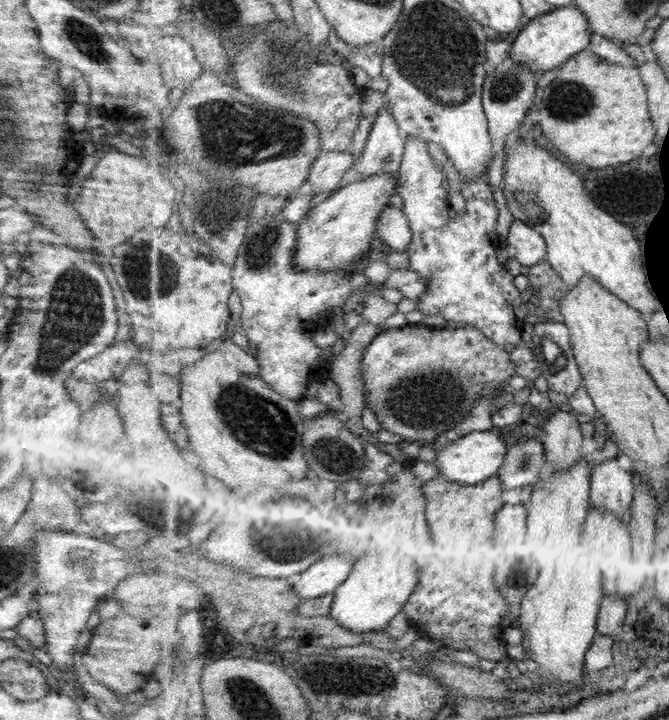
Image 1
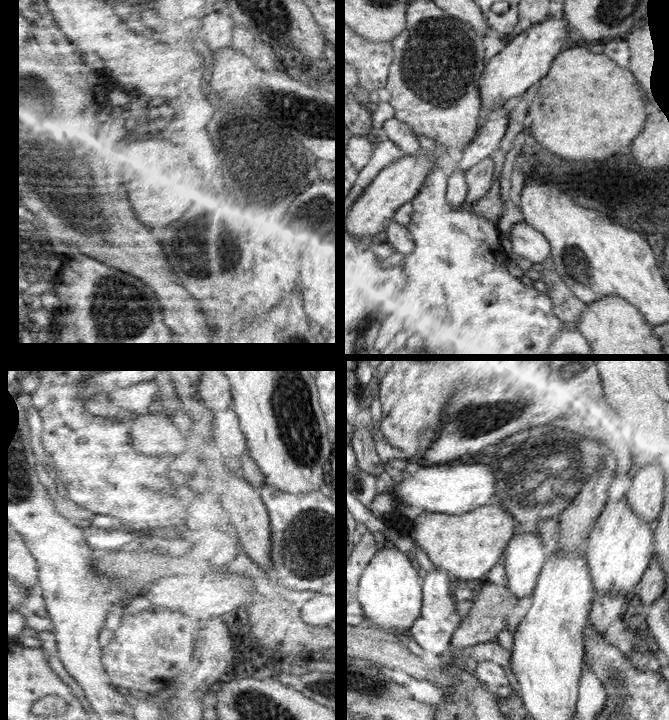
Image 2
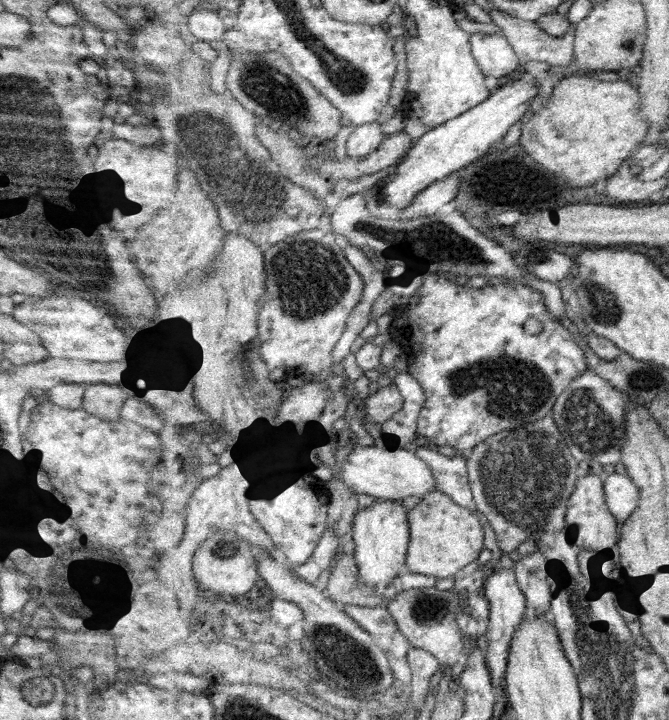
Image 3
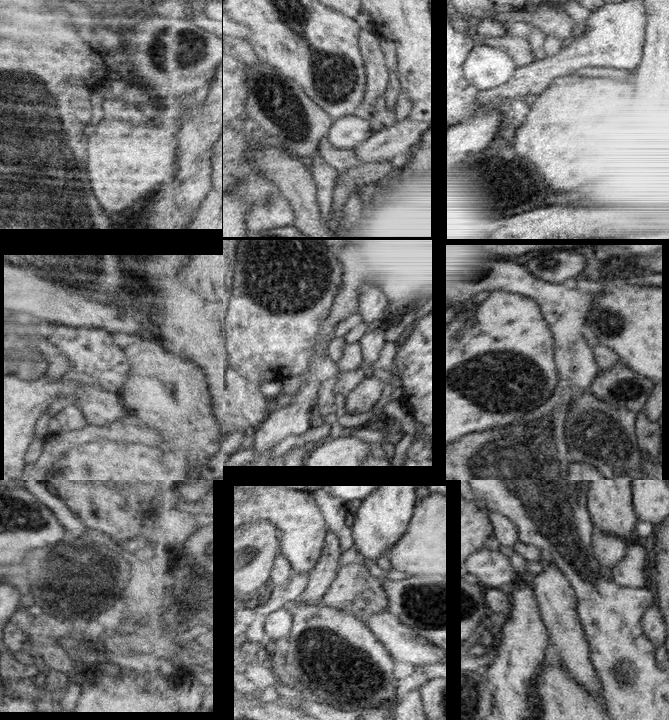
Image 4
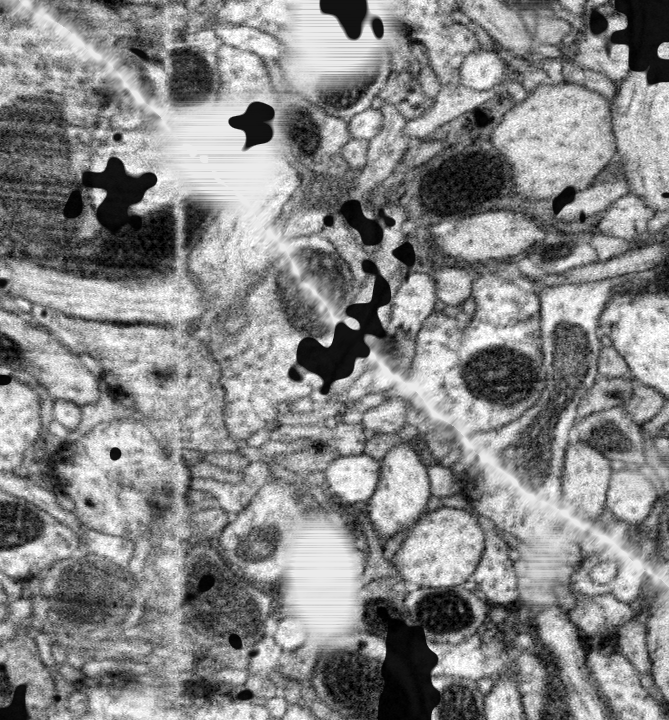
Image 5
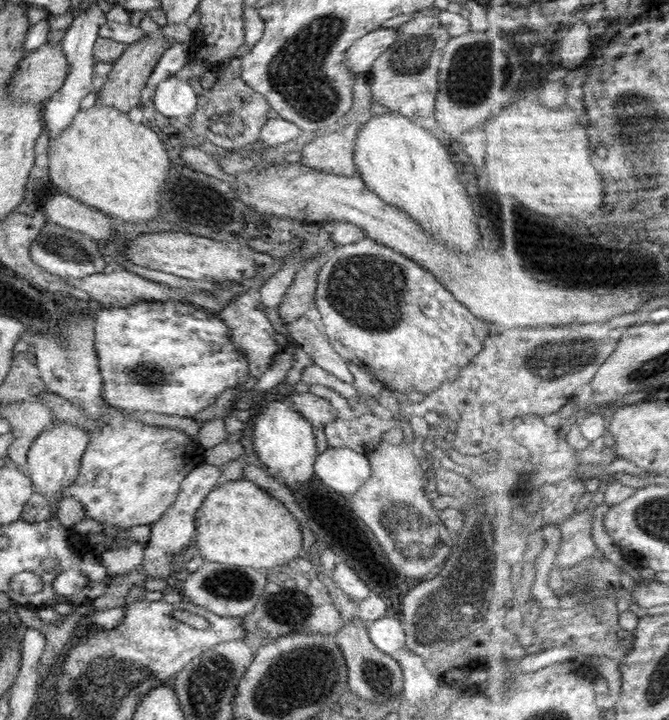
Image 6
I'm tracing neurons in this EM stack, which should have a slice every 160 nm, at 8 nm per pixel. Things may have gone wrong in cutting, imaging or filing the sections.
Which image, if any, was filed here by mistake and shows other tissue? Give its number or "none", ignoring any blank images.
none

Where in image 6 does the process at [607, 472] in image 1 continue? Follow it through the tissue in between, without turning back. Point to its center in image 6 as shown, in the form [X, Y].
[1, 494]

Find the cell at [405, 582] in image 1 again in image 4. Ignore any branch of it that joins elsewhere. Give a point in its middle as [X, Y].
[380, 522]

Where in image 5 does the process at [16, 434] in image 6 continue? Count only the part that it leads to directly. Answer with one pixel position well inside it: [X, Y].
[647, 403]

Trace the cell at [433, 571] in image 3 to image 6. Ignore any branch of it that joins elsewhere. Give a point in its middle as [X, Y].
[239, 524]

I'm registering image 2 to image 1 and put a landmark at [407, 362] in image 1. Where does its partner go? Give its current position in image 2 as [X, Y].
[413, 384]

